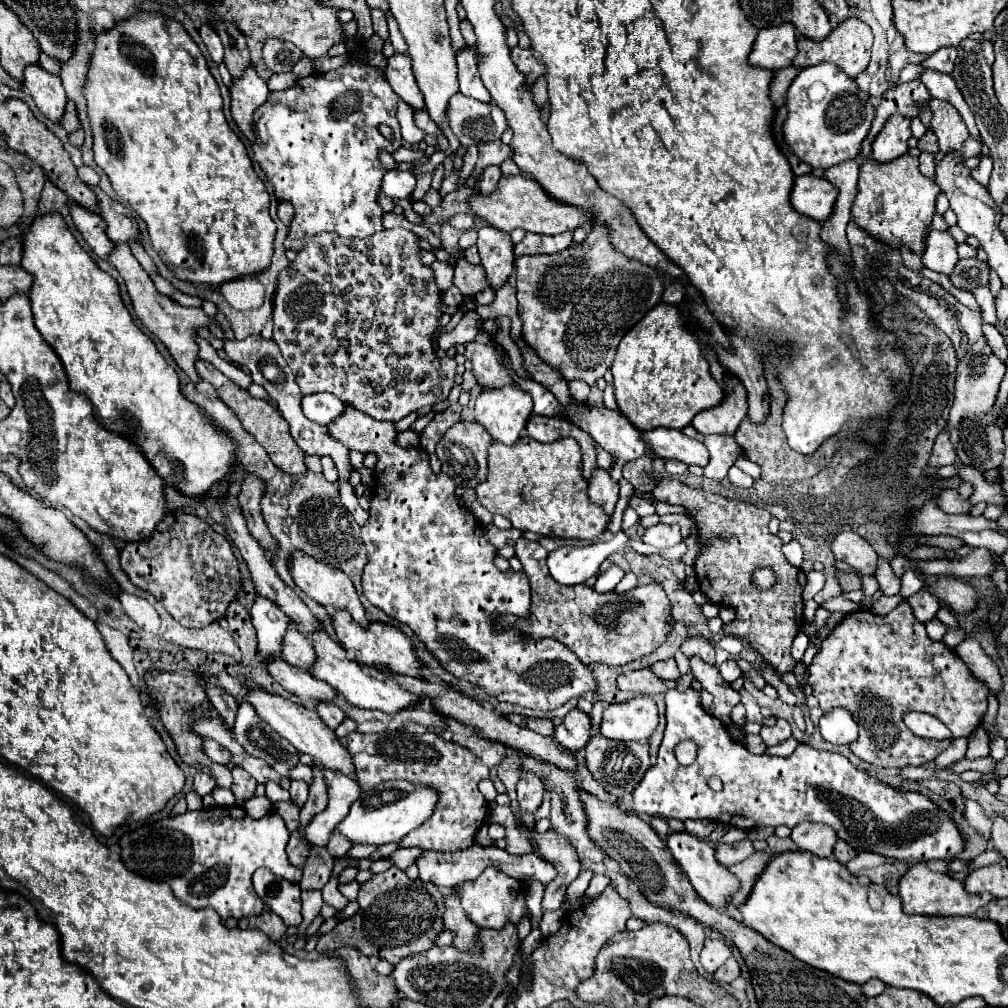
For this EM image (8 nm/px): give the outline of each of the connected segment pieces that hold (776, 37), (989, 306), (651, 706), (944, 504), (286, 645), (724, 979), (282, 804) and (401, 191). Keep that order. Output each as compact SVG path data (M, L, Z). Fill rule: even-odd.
M782 24L778 28L764 28L758 32L748 62L774 72L792 66L796 54L796 28Z
M979 286L974 290L974 296L982 309L983 321L996 326L996 307L989 286Z
M650 696L604 708L600 734L618 742L646 742L658 726L658 710Z
M946 488L946 492L940 492L938 506L948 514L964 514L964 512L970 510L968 500L962 498L958 494L958 490L952 490L952 488Z
M290 628L282 640L282 658L290 666L308 670L308 666L312 666L312 658L316 658L316 656L312 654L312 646L310 646L308 638L304 638L304 634L300 634L298 630Z
M728 958L716 972L714 972L714 980L722 982L722 984L730 984L734 978L740 976L740 966L734 958Z
M280 801L272 804L272 809L284 820L290 832L296 831L300 823L300 808L289 801Z
M388 170L382 178L382 194L390 196L392 200L408 198L416 186L416 176L412 172L398 172Z

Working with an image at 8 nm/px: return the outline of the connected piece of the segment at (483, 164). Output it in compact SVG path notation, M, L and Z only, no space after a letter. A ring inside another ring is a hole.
M500 140L488 142L488 144L480 146L478 162L476 162L474 172L472 172L470 178L476 178L476 182L478 182L480 176L482 176L482 172L484 172L484 168L488 168L488 166L500 166L504 160L510 160L510 158L512 158L512 154L510 154L510 150L508 150L506 144L502 144Z

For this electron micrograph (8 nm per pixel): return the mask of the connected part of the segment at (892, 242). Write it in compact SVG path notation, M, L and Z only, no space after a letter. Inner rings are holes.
M904 154L898 160L886 164L878 164L868 158L868 162L860 166L858 194L852 206L852 218L878 242L884 242L890 248L906 246L908 250L922 254L926 228L932 224L938 194L940 188L936 182L920 174L918 158Z

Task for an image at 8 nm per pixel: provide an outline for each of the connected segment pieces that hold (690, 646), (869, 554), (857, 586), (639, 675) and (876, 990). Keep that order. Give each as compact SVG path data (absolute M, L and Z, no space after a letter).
M692 636L692 638L686 638L680 646L680 650L692 658L692 656L700 656L704 662L708 664L714 664L714 646L702 638L702 636Z
M854 532L838 534L832 542L832 554L836 560L842 560L842 562L850 564L852 568L856 568L862 576L866 576L866 574L872 576L876 572L878 554L862 536L858 536Z
M836 570L836 578L842 586L844 592L850 592L850 590L862 590L862 580L858 574L850 574L850 572L840 572Z
M644 668L644 670L620 674L618 688L624 692L634 692L634 694L654 694L654 692L666 692L670 688L676 688L676 682L674 680L662 682L648 668Z
M868 980L866 984L862 984L862 992L866 996L878 996L880 992L884 992L884 988L886 988L886 984L880 980Z

